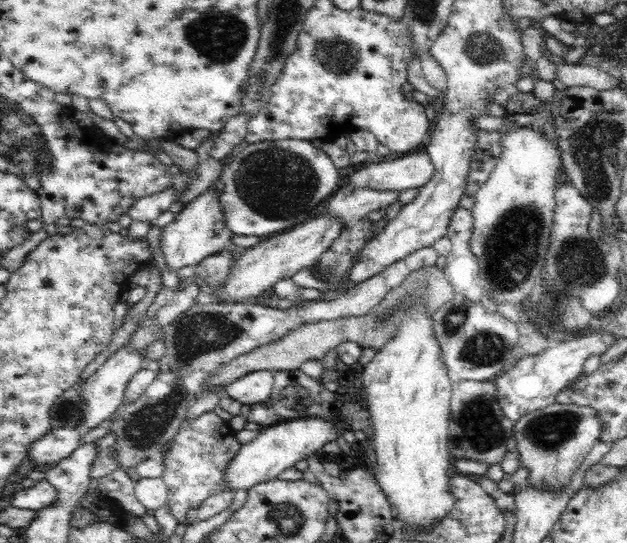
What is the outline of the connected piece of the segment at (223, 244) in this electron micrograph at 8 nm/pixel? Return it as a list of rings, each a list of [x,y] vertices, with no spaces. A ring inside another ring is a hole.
[[[210,185],[204,193],[184,204],[184,209],[174,215],[172,222],[164,225],[161,229],[161,249],[168,268],[178,272],[182,267],[199,265],[200,261],[221,253],[230,246],[232,237],[233,233],[226,225],[217,191]]]

